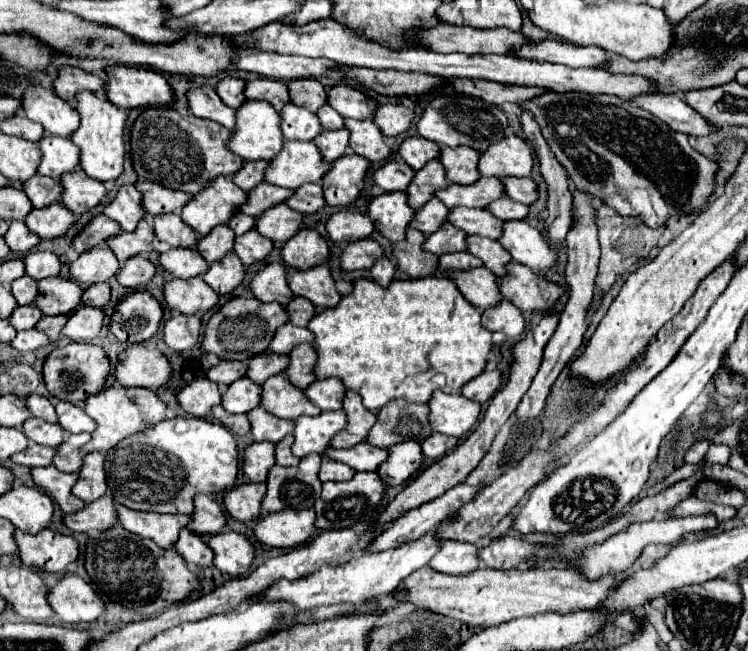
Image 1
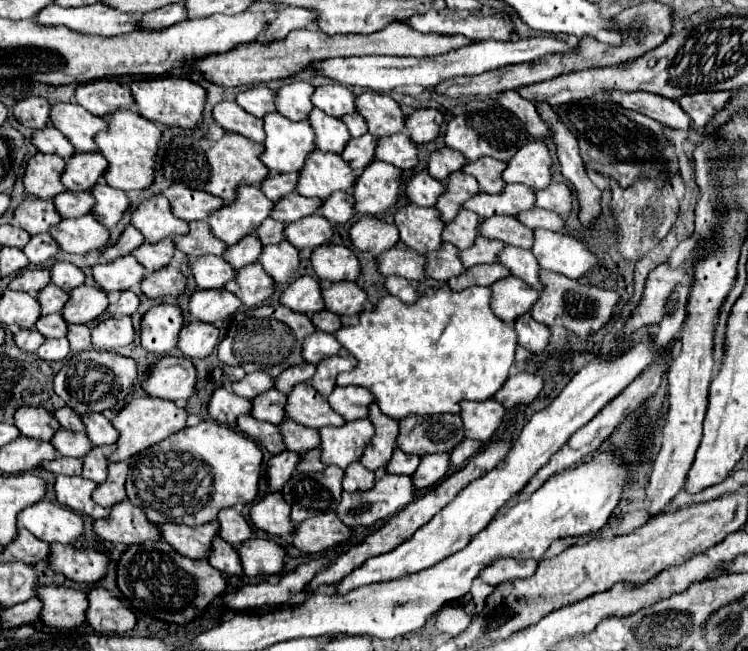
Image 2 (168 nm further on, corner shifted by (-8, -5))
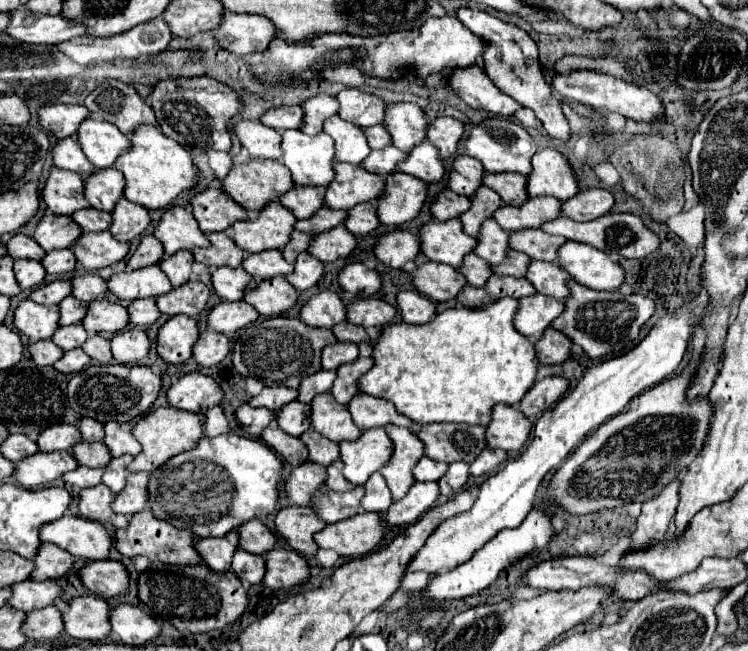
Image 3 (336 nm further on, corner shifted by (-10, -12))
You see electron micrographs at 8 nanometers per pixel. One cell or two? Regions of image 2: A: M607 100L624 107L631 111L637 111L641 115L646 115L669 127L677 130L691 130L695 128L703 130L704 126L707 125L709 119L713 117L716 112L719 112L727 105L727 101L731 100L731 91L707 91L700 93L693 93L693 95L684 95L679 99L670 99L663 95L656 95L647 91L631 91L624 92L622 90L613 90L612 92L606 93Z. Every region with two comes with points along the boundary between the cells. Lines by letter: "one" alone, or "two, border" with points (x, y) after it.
A: two, border (677, 100), (677, 104), (691, 119), (693, 127)

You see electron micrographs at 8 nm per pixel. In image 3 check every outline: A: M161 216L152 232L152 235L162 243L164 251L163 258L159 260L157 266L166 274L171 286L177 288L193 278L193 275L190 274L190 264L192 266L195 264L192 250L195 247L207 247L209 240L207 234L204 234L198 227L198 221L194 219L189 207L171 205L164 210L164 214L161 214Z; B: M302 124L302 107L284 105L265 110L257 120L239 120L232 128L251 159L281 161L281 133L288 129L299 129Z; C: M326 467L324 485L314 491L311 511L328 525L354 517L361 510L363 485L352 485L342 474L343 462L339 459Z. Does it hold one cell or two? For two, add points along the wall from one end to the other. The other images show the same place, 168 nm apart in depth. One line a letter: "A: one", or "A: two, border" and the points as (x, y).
A: two, border (191, 251), (189, 249), (178, 249), (174, 253), (163, 257)
B: two, border (259, 119), (265, 125), (281, 132)
C: two, border (353, 485), (351, 488), (343, 491), (324, 486)

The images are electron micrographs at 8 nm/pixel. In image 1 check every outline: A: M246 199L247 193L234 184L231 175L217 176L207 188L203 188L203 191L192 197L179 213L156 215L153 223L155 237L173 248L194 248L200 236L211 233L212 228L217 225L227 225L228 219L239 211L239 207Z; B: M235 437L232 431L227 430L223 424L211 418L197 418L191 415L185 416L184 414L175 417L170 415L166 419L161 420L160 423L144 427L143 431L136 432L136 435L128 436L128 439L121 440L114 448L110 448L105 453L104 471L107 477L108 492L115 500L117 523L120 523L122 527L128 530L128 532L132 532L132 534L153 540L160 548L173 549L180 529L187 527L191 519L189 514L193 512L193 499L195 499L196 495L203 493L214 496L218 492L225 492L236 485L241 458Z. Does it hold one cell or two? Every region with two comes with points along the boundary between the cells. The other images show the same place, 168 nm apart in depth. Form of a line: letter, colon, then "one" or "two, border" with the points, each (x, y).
A: two, border (179, 213), (180, 218), (200, 235)
B: two, border (115, 503), (137, 510), (158, 511), (160, 513), (177, 512), (188, 515)

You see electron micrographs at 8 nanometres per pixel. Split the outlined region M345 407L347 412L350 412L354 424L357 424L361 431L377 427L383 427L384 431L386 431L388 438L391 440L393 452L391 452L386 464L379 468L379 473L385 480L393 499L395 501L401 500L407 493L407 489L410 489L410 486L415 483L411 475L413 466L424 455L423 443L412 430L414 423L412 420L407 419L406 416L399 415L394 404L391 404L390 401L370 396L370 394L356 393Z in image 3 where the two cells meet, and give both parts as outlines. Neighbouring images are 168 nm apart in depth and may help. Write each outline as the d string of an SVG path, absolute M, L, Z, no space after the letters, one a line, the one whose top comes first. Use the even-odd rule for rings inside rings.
M356 393L345 407L361 431L383 427L389 423L414 428L412 420L399 415L394 404L370 394Z
M391 423L383 428L391 440L393 452L386 464L379 468L379 473L385 480L393 499L398 501L415 483L411 470L424 455L423 443L416 437L412 428Z

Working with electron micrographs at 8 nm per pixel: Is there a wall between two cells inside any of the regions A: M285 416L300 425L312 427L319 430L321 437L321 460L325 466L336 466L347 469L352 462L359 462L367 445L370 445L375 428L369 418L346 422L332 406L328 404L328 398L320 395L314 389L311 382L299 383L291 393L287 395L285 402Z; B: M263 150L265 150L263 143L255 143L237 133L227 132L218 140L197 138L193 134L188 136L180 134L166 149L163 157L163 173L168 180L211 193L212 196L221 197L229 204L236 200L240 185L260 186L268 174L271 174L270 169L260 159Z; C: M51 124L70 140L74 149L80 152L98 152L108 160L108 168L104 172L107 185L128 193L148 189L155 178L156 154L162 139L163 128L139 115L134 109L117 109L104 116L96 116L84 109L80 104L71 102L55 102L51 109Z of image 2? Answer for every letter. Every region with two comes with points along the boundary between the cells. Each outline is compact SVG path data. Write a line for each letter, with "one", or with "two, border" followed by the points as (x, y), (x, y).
A: two, border (346, 422), (339, 426), (322, 426), (319, 430)
B: one
C: two, border (103, 117), (107, 122), (107, 126), (94, 137), (97, 149)

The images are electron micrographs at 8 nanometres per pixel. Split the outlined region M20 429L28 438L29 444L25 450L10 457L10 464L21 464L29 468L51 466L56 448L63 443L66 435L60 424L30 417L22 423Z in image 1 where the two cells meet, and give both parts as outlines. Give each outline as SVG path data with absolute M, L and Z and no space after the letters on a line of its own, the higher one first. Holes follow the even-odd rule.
M30 417L22 423L21 431L29 441L56 449L65 439L65 431L60 424L49 423L41 418Z
M29 441L28 447L16 455L12 455L9 462L10 464L14 463L29 466L29 468L51 466L55 452L56 449L54 448Z

